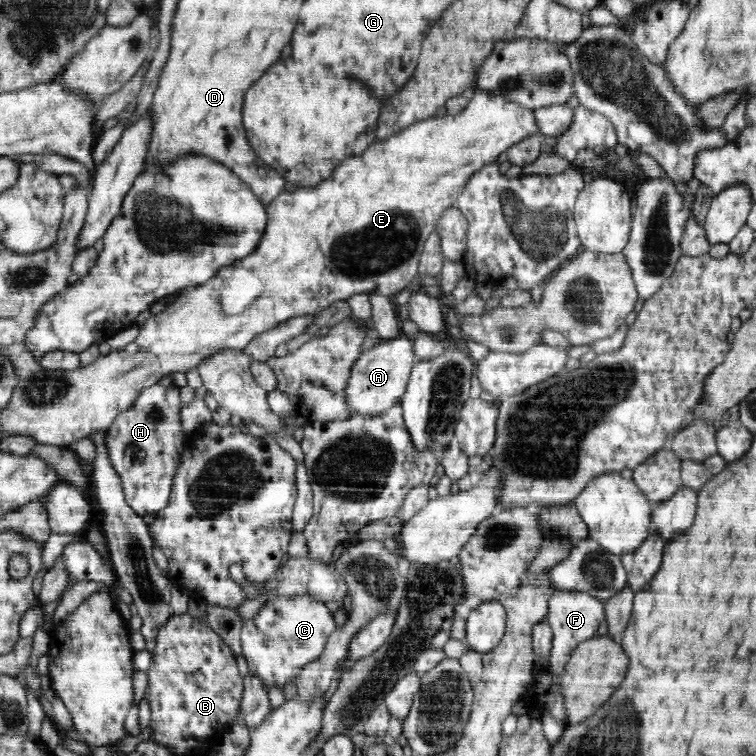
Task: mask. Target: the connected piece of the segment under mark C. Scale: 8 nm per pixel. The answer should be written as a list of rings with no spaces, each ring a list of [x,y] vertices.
[[[310,595],[268,601],[250,620],[243,621],[240,644],[244,666],[265,688],[294,684],[306,664],[319,660],[330,634],[336,630],[334,615],[326,603]]]

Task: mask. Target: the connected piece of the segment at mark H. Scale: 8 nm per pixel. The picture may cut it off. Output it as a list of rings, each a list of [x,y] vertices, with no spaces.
[[[158,383],[142,389],[134,404],[121,412],[107,429],[105,445],[109,461],[119,472],[126,502],[138,516],[155,514],[166,508],[170,498],[186,434],[180,423],[180,389],[175,384],[162,386]]]

